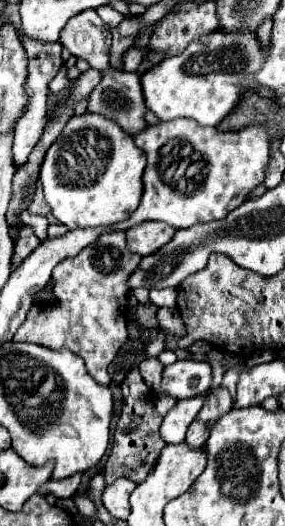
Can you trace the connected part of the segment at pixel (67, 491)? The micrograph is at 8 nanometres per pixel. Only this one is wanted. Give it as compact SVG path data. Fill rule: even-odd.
M78 472L76 476L70 476L68 480L52 480L46 486L46 490L52 492L56 498L72 498L80 486L80 478L82 478L82 474Z

